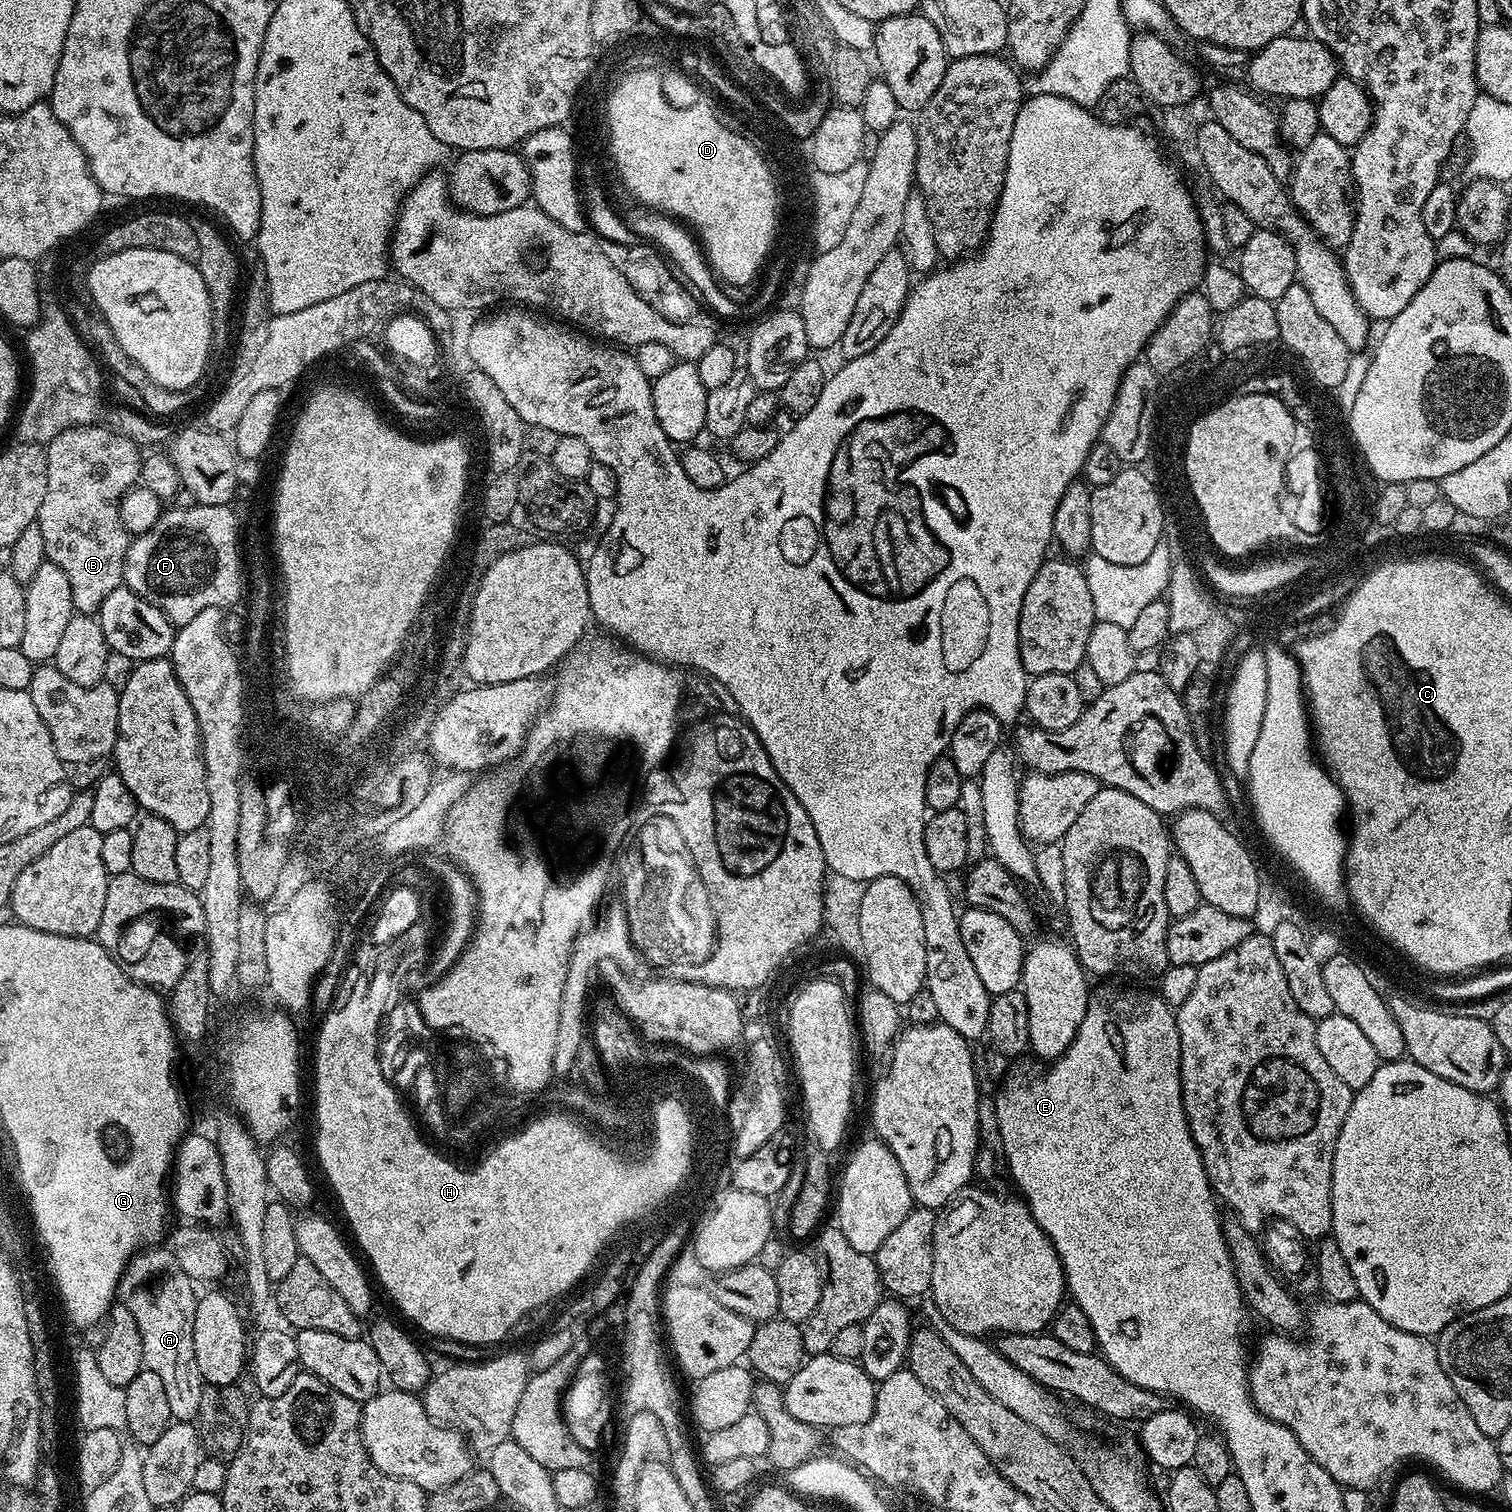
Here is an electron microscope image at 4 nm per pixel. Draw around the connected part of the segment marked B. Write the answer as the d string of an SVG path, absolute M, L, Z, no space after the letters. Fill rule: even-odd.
M102 424L62 430L46 444L46 498L36 515L42 530L47 563L58 566L70 582L76 612L99 613L102 598L121 587L130 534L122 526L120 501L140 479L141 449L130 439Z

